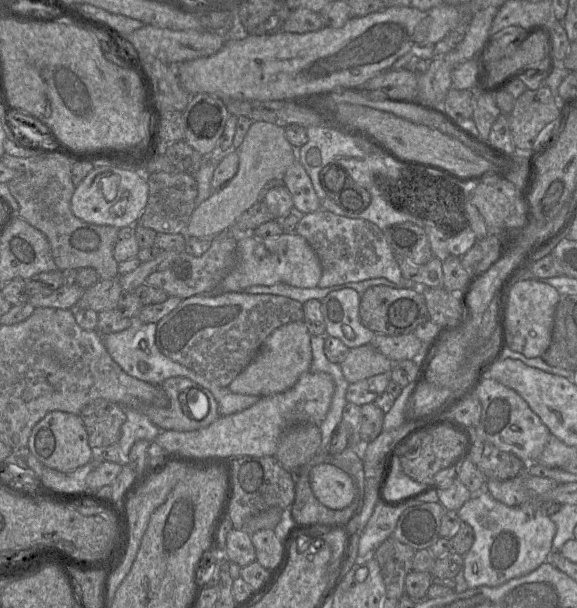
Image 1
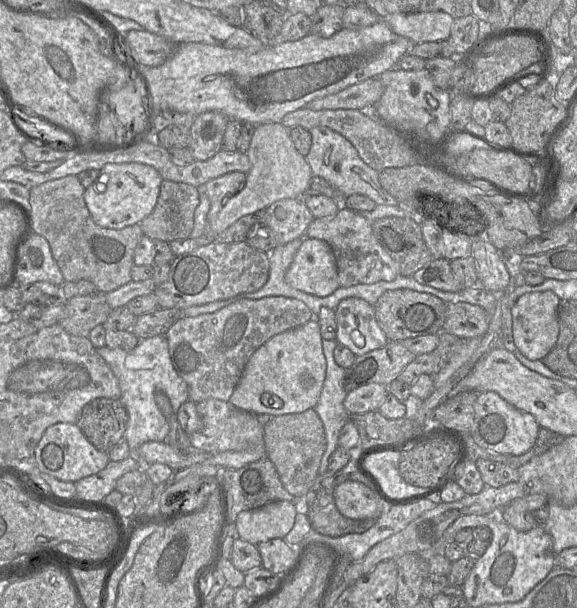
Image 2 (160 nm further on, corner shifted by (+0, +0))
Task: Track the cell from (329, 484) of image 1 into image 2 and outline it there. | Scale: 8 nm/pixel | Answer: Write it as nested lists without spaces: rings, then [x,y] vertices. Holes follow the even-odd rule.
[[[346,480],[334,489],[338,511],[354,520],[377,520],[387,507],[386,503],[370,487],[354,480]]]

